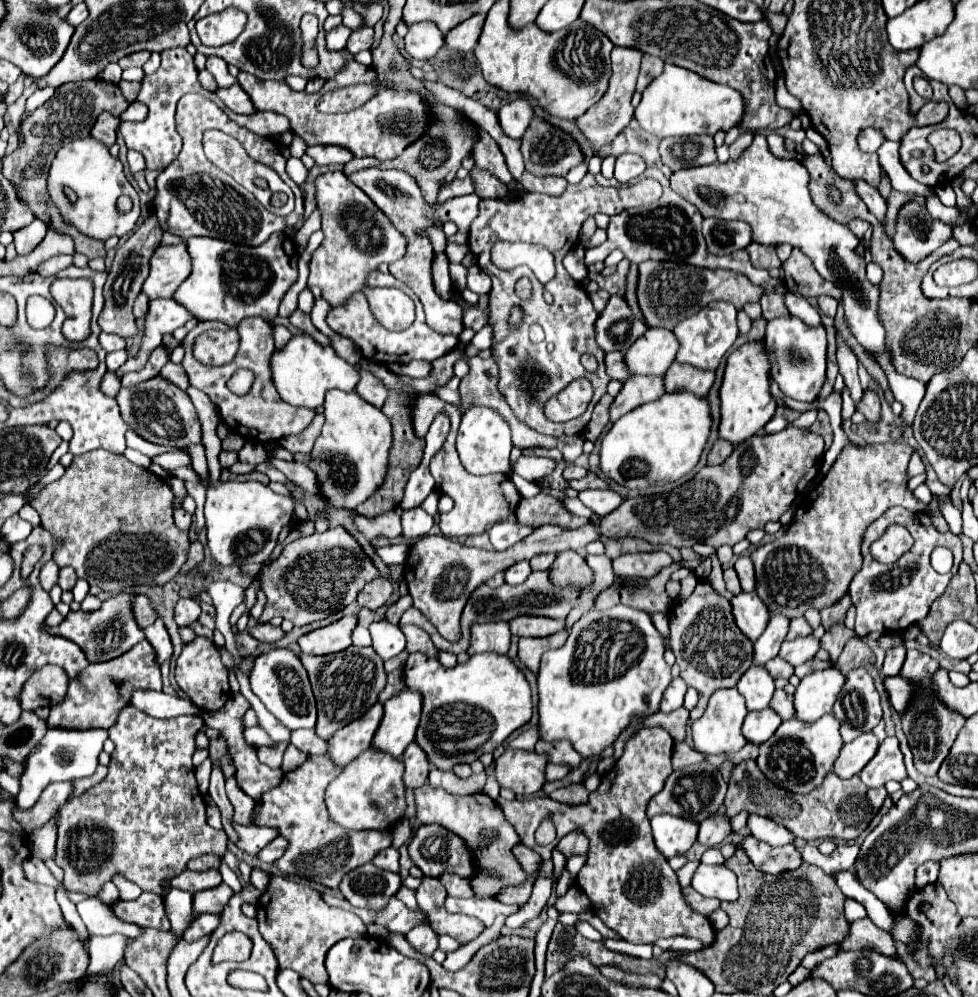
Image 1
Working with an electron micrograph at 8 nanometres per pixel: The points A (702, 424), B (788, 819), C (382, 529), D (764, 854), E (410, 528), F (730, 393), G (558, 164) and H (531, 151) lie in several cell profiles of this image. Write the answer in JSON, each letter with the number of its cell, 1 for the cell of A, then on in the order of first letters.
{"A":1,"B":2,"C":3,"D":4,"E":5,"F":6,"G":7,"H":7}

